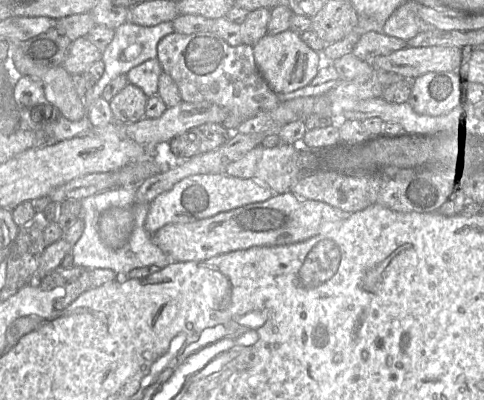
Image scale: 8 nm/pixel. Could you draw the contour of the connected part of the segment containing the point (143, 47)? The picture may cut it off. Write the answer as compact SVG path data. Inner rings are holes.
M164 21L154 26L140 26L134 23L125 22L115 28L115 34L112 41L104 49L101 60L104 62L104 73L101 78L95 82L94 86L87 90L83 97L84 105L88 109L94 101L101 97L106 85L115 77L121 74L127 74L129 70L143 63L146 60L157 57L157 45L159 41L174 32L172 21Z

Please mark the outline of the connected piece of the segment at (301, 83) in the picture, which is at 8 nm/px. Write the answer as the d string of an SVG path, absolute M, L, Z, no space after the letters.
M292 29L274 35L267 33L252 48L261 76L276 94L292 92L310 84L323 64L322 54L307 46L300 33Z

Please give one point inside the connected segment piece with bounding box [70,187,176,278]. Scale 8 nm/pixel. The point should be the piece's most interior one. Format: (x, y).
(114, 237)

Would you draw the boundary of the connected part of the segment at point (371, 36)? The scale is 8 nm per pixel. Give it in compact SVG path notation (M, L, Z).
M366 31L355 44L352 54L360 60L371 61L375 57L387 55L407 46L405 40L388 36L385 33Z

